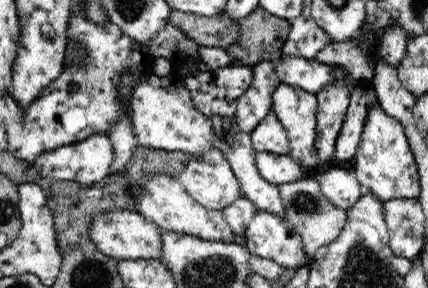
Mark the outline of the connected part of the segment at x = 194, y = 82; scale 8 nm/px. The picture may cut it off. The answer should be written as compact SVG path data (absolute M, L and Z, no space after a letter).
M232 64L180 77L202 114L233 116L237 110L236 100L252 84L252 69Z

